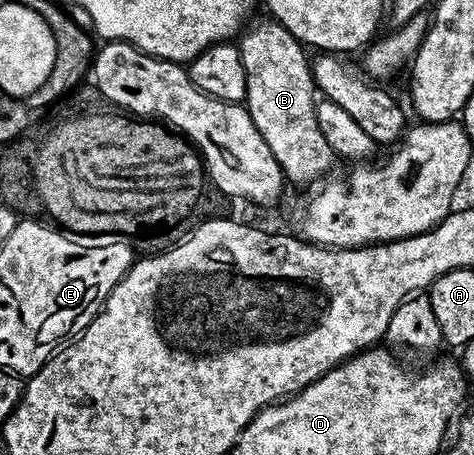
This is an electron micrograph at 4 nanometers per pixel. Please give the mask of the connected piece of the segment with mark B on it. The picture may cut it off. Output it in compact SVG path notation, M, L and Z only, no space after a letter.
M265 19L249 24L239 34L238 48L242 67L246 71L246 95L244 101L258 135L266 139L266 147L278 159L285 178L292 181L315 183L329 172L334 162L330 143L318 127L316 103L318 90L312 79L310 57L305 46L286 27L277 21Z

